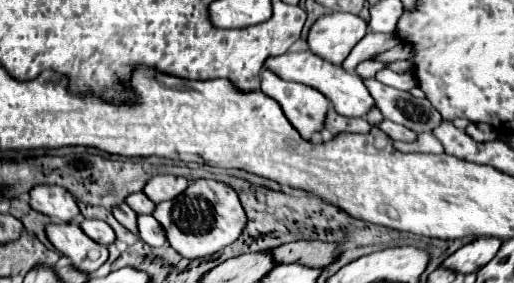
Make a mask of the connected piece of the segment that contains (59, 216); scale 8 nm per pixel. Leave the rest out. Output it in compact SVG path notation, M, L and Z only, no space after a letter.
M39 185L31 189L31 207L51 221L57 223L75 223L75 217L81 213L75 197L59 185Z

